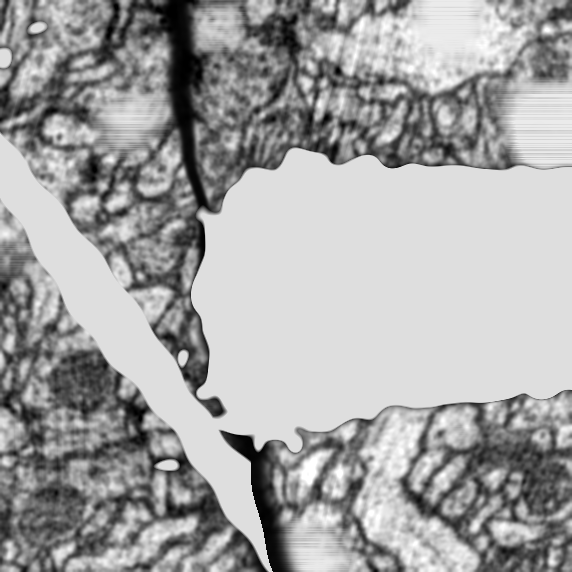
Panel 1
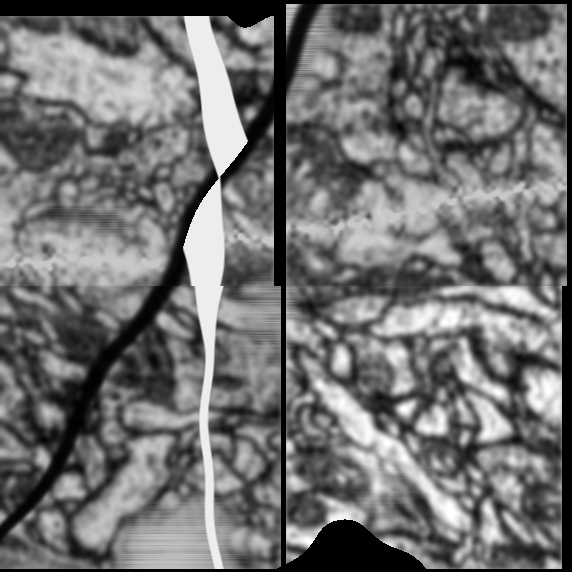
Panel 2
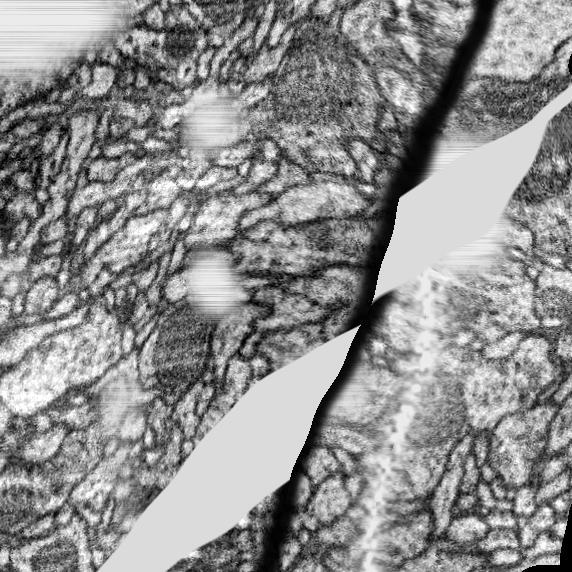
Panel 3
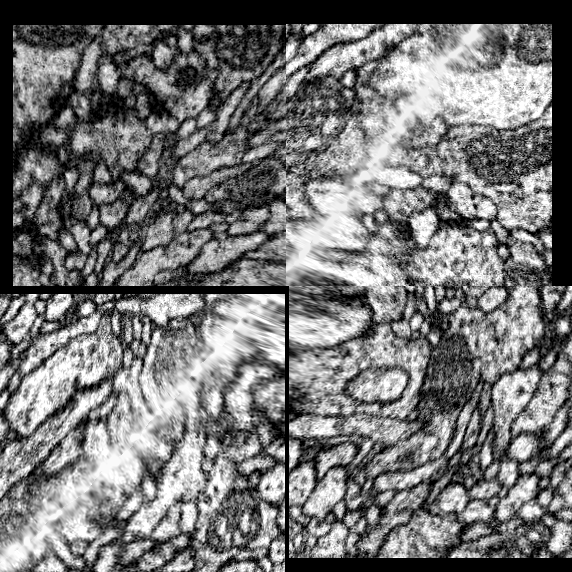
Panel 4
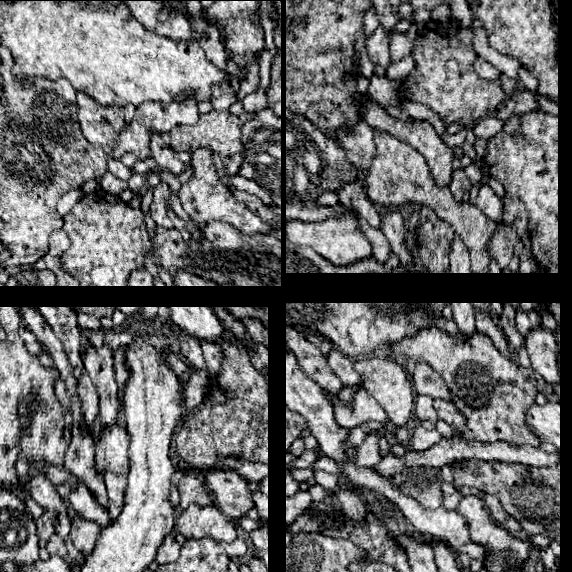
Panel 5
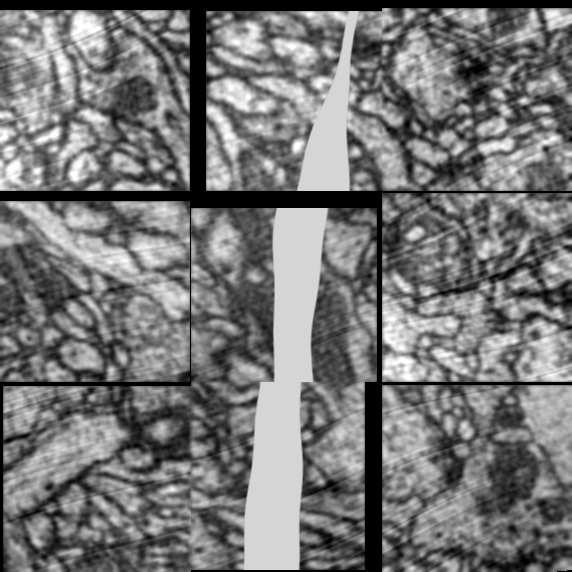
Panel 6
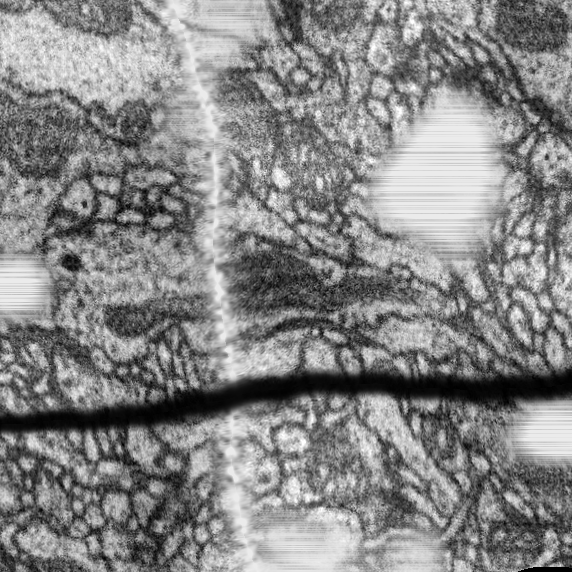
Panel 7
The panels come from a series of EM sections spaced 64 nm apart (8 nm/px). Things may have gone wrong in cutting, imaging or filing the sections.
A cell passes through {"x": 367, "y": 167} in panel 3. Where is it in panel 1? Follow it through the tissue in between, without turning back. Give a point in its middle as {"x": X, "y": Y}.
{"x": 395, "y": 125}

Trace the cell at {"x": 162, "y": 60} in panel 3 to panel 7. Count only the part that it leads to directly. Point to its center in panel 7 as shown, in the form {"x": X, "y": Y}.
{"x": 386, "y": 54}

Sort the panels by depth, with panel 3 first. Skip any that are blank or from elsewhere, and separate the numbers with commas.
3, 4, 7, 2, 6, 5, 1

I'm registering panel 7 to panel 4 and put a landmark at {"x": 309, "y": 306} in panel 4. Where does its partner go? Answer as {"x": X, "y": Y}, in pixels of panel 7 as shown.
{"x": 275, "y": 346}

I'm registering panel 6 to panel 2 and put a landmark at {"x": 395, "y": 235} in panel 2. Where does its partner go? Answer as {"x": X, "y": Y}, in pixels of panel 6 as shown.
{"x": 355, "y": 219}

